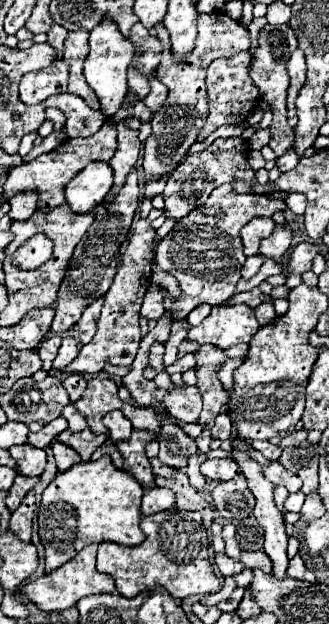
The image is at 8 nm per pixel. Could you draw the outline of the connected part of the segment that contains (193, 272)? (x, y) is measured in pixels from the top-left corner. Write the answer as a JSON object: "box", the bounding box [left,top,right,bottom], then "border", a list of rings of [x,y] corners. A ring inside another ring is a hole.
{"box":[152,185,286,319],"border":[[[220,185],[210,193],[200,209],[196,207],[190,215],[182,217],[174,225],[174,229],[158,243],[156,249],[156,265],[176,277],[182,295],[172,301],[172,295],[164,287],[152,283],[152,287],[158,287],[164,293],[164,307],[166,311],[170,311],[172,319],[186,319],[188,313],[200,303],[226,303],[236,291],[240,269],[244,265],[244,245],[240,239],[240,229],[258,215],[272,217],[274,211],[284,209],[286,203],[282,199],[272,199],[272,195],[240,195],[234,193],[230,185]]]}

